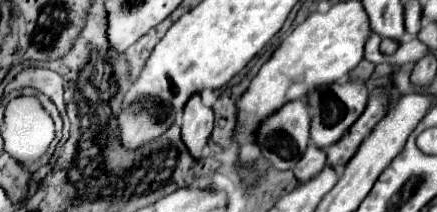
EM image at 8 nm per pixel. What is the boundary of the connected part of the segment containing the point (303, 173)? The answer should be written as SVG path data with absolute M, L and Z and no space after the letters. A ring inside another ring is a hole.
M309 144L309 148L305 150L303 158L297 162L293 174L295 178L303 184L305 180L311 180L317 172L321 172L321 168L325 166L325 152L319 150L315 144Z

